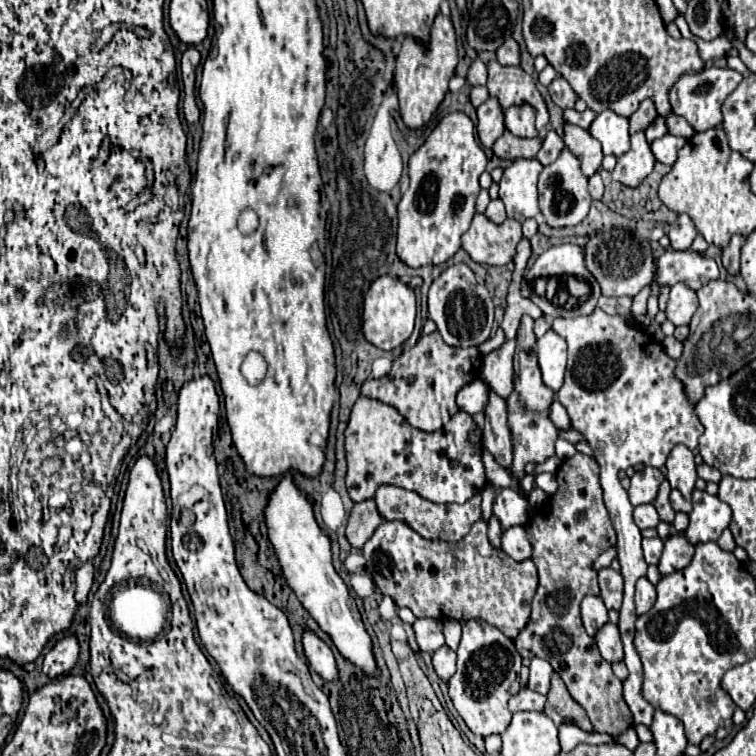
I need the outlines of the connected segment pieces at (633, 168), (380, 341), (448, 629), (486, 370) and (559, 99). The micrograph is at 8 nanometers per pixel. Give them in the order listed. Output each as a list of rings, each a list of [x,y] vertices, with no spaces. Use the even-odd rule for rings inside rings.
[[[640,131],[632,135],[632,147],[618,159],[616,169],[612,171],[612,179],[622,183],[624,187],[634,189],[652,173],[654,163],[656,159],[650,151],[650,145],[646,143],[644,133]]]
[[[390,275],[378,277],[364,297],[362,313],[364,337],[372,345],[376,345],[378,349],[390,351],[390,349],[402,345],[412,335],[414,319],[416,319],[416,295],[414,295],[414,291],[396,277],[390,277]]]
[[[444,621],[444,635],[446,635],[446,645],[456,651],[458,643],[460,643],[460,623],[458,621]]]
[[[516,337],[506,339],[500,349],[490,351],[484,361],[482,361],[482,371],[480,377],[500,393],[500,397],[508,397],[512,393],[512,381],[514,381],[514,371],[512,371],[512,357],[516,349]]]
[[[560,75],[548,85],[548,93],[550,93],[552,101],[556,105],[560,105],[562,109],[572,109],[574,103],[576,103],[576,99],[578,99],[578,95],[570,87],[570,83],[564,77],[560,77]]]

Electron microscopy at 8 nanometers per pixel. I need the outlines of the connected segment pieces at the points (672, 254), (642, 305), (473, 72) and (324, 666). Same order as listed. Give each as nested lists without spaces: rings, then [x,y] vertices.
[[[666,249],[660,255],[658,269],[660,269],[660,273],[658,273],[660,285],[684,283],[694,291],[704,287],[708,281],[718,279],[720,275],[714,259],[710,259],[702,253],[696,253],[692,249],[684,249],[684,251]]]
[[[647,285],[634,297],[631,308],[632,313],[636,315],[646,314],[647,301],[648,298],[650,297],[650,293],[651,293],[651,286]]]
[[[477,58],[469,67],[466,80],[471,87],[475,87],[479,85],[486,85],[487,78],[488,72],[486,64],[484,64],[480,58]]]
[[[306,631],[302,637],[304,653],[310,669],[314,669],[324,681],[338,681],[338,667],[330,647],[312,631]]]

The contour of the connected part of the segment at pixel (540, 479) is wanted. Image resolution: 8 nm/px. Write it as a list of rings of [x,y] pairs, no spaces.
[[[536,473],[534,483],[536,483],[536,487],[544,489],[548,497],[552,497],[556,493],[556,477],[552,473]]]

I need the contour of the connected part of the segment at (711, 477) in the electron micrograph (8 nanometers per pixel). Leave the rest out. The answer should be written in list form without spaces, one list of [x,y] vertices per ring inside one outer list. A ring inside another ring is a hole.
[[[700,465],[698,467],[698,477],[702,477],[704,481],[714,481],[714,483],[718,483],[720,479],[722,479],[722,473],[718,471],[718,469],[712,469],[710,465]]]

